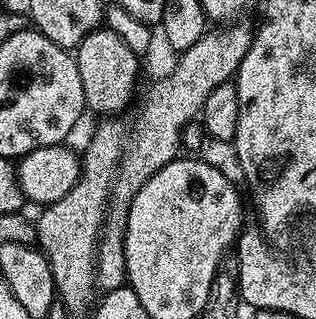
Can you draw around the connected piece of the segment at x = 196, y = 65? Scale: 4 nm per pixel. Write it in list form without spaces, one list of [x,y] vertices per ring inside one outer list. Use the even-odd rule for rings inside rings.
[[[233,21],[228,25],[218,26],[221,27],[218,31],[206,30],[204,37],[195,41],[195,45],[191,45],[191,49],[180,52],[176,56],[177,64],[174,65],[173,72],[170,75],[163,76],[146,93],[145,104],[142,105],[141,112],[138,113],[133,127],[131,123],[131,134],[127,139],[127,149],[121,154],[121,160],[109,190],[109,204],[105,210],[105,223],[101,227],[101,237],[97,241],[97,286],[102,292],[126,286],[125,230],[127,229],[127,217],[131,209],[131,201],[135,201],[135,193],[139,193],[139,189],[143,189],[143,185],[147,185],[147,181],[151,181],[151,177],[155,177],[155,173],[159,173],[159,169],[163,169],[163,165],[167,165],[171,160],[178,158],[180,151],[177,150],[181,147],[181,134],[184,133],[185,126],[192,119],[194,122],[200,116],[211,89],[215,89],[221,83],[230,82],[236,76],[247,49],[252,45],[255,34],[254,28],[252,26],[249,28],[247,24],[241,22]]]

